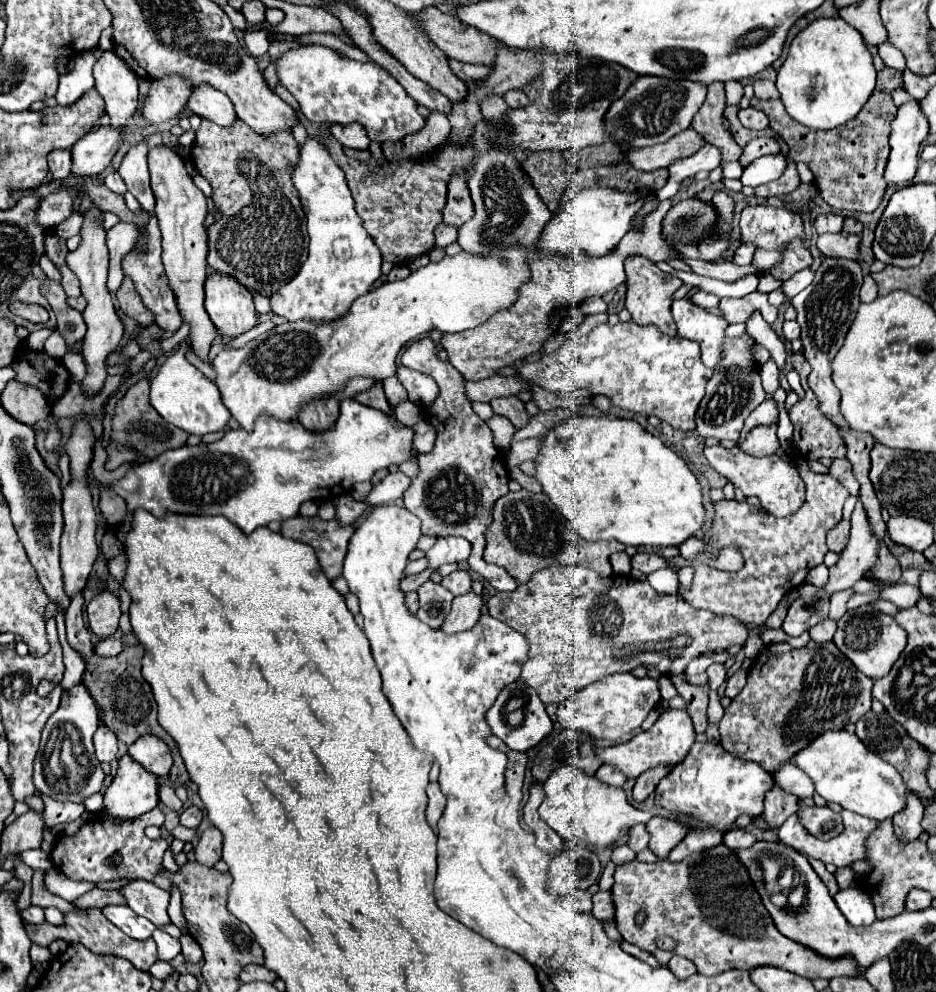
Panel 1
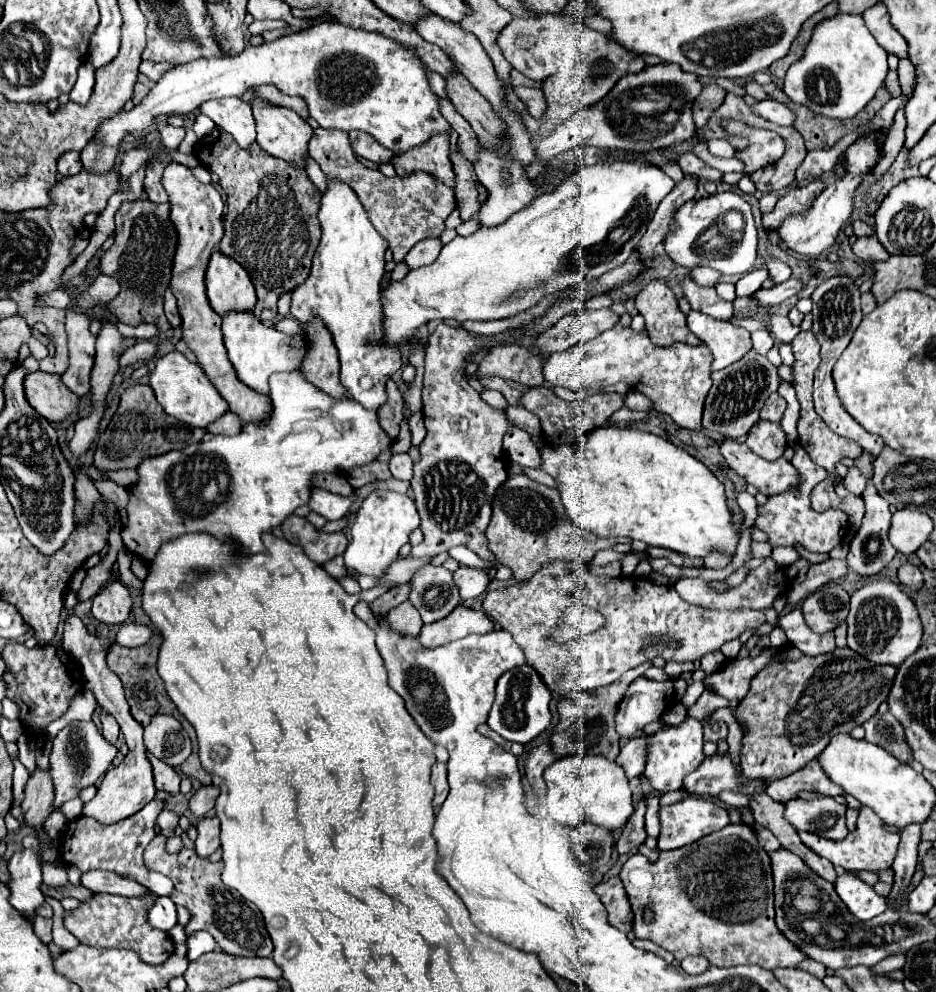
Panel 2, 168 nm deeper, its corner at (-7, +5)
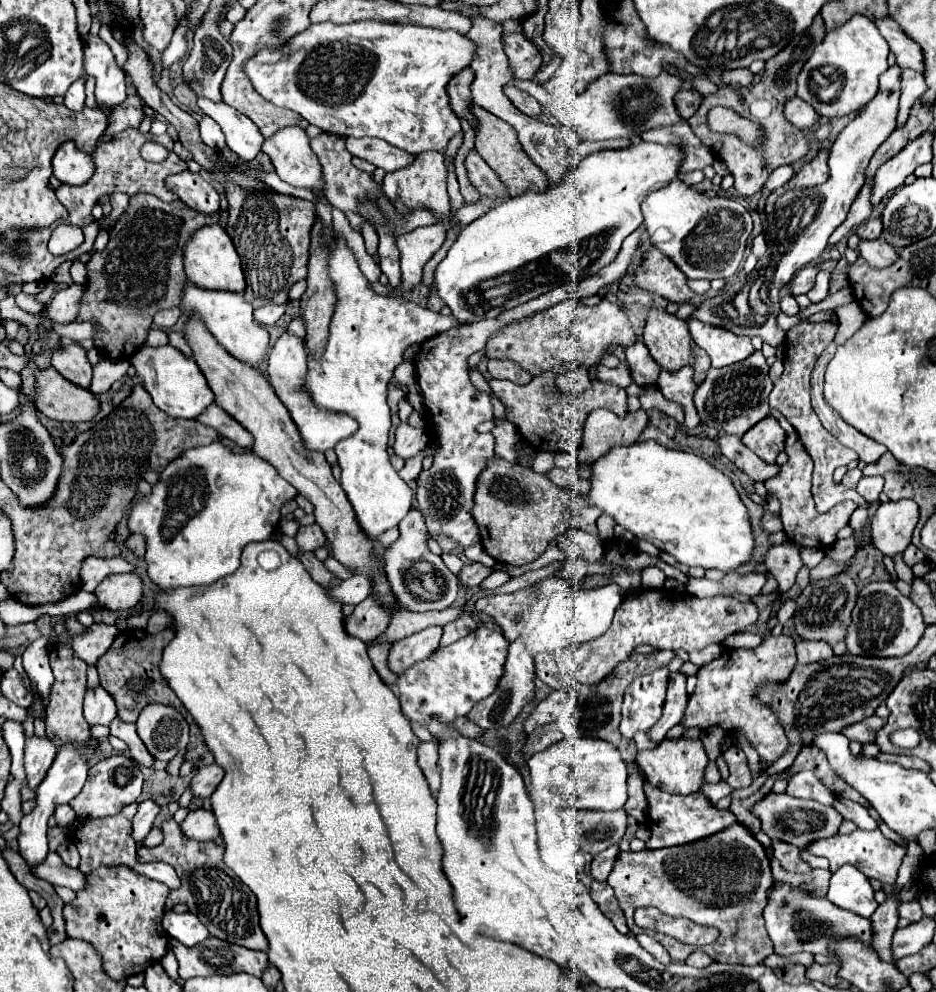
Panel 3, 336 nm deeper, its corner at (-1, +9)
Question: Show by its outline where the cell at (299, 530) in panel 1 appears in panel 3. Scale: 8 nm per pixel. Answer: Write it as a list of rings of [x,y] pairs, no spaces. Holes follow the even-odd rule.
[[[318,524],[314,526],[300,526],[298,534],[296,534],[296,544],[300,548],[300,552],[314,552],[316,548],[322,548],[326,544],[326,536],[322,532],[322,528]]]

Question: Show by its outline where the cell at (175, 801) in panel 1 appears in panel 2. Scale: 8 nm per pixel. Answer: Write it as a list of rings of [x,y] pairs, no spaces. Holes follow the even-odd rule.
[[[146,752],[146,758],[152,764],[156,790],[164,790],[164,792],[170,792],[170,794],[178,794],[180,792],[180,774],[172,766],[168,766],[162,760],[154,758],[150,752]]]

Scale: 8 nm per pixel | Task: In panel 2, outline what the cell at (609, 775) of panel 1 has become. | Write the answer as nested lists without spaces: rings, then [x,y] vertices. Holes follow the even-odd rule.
[[[642,734],[640,738],[630,740],[626,746],[622,746],[616,762],[626,770],[628,778],[636,778],[644,772],[646,758],[648,758],[648,734]]]

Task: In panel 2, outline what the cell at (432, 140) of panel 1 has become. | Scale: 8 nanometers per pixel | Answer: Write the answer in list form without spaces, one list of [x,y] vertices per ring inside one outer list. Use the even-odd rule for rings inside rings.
[[[432,138],[432,142],[424,142],[424,146],[418,146],[416,150],[398,154],[392,164],[398,176],[406,176],[410,172],[426,172],[448,188],[456,186],[456,174],[448,156],[448,138]]]

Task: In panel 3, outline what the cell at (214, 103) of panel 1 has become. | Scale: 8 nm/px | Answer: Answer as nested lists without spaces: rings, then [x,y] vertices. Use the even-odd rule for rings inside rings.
[[[198,98],[198,106],[206,116],[210,116],[212,120],[218,122],[218,126],[222,128],[222,132],[226,136],[226,144],[232,152],[236,152],[244,160],[256,158],[264,138],[262,138],[260,130],[250,122],[250,118],[246,118],[242,112],[234,110],[224,100],[214,102],[210,98]]]

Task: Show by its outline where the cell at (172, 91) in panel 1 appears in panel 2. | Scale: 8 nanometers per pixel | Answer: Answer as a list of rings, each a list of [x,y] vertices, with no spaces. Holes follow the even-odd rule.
[[[324,22],[256,48],[248,46],[236,58],[198,58],[178,64],[154,84],[142,104],[102,122],[94,140],[116,146],[124,134],[142,134],[158,116],[184,116],[206,100],[240,96],[260,84],[272,84],[288,96],[304,98],[308,114],[322,128],[366,132],[396,154],[416,148],[432,136],[452,132],[450,122],[440,114],[438,96],[430,90],[428,68],[412,50],[378,32]]]

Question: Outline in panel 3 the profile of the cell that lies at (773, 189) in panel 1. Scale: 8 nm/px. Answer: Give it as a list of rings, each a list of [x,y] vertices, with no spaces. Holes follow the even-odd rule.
[[[818,14],[812,22],[812,26],[808,30],[804,30],[802,34],[796,36],[796,40],[792,40],[784,50],[780,50],[774,58],[770,58],[766,62],[766,68],[764,68],[764,76],[758,84],[752,84],[748,88],[728,88],[728,86],[722,86],[718,88],[718,92],[710,94],[710,96],[704,96],[702,100],[702,106],[698,108],[698,112],[688,120],[690,128],[694,130],[694,134],[702,140],[704,146],[708,146],[712,150],[714,156],[726,160],[732,176],[734,176],[734,188],[738,190],[740,196],[752,196],[756,194],[758,190],[764,188],[768,176],[778,168],[778,166],[784,166],[784,164],[794,164],[796,160],[804,158],[806,152],[808,152],[808,138],[802,130],[798,130],[796,126],[792,126],[784,114],[782,114],[782,106],[788,98],[792,98],[796,94],[796,76],[800,72],[800,68],[804,66],[804,62],[810,58],[814,46],[818,42],[822,42],[826,34],[826,28],[824,28],[824,20],[822,16]],[[712,106],[726,106],[726,108],[732,108],[736,114],[752,120],[752,122],[760,122],[760,126],[764,128],[764,134],[768,136],[766,138],[766,144],[760,148],[760,150],[752,150],[748,148],[740,138],[736,136],[726,136],[726,134],[716,134],[708,128],[706,124],[706,114]]]

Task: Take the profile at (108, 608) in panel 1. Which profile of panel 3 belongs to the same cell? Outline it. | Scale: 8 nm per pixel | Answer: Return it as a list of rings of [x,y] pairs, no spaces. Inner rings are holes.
[[[112,574],[94,590],[98,602],[110,612],[130,610],[142,598],[142,582],[136,574]]]

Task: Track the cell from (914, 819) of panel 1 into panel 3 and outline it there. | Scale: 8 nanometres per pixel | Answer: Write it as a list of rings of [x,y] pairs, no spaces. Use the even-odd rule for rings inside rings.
[[[896,886],[890,894],[886,894],[886,900],[876,908],[872,914],[872,928],[874,928],[874,950],[884,962],[892,962],[890,952],[890,940],[898,924],[898,894]]]

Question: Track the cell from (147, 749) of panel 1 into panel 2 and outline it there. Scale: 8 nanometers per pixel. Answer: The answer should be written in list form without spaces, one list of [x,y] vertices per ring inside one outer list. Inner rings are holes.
[[[156,714],[144,728],[144,746],[168,766],[178,768],[192,752],[190,736],[170,714]]]

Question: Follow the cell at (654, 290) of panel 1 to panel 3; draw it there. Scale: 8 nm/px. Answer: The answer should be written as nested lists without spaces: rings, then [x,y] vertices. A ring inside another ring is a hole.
[[[648,308],[648,314],[646,314],[646,328],[644,328],[644,344],[648,346],[650,350],[650,356],[660,364],[664,366],[666,370],[678,370],[686,364],[690,364],[694,368],[694,380],[696,384],[700,384],[710,368],[710,358],[708,354],[692,340],[690,332],[688,332],[688,324],[686,320],[680,320],[678,316],[674,314],[668,314],[666,310],[662,308]]]

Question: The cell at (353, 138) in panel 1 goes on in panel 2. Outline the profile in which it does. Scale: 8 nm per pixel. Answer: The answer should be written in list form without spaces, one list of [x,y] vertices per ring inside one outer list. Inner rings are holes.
[[[358,132],[356,134],[358,138],[354,140],[352,148],[354,148],[354,154],[360,156],[360,158],[366,158],[370,162],[376,162],[376,164],[384,164],[384,162],[390,162],[396,154],[384,146],[380,146],[374,138],[368,138],[368,134],[362,134]]]

